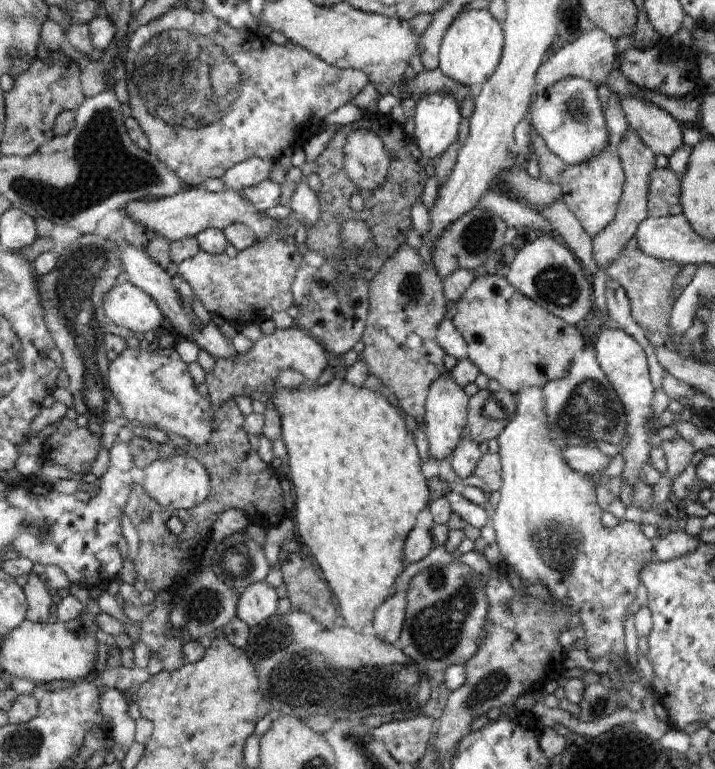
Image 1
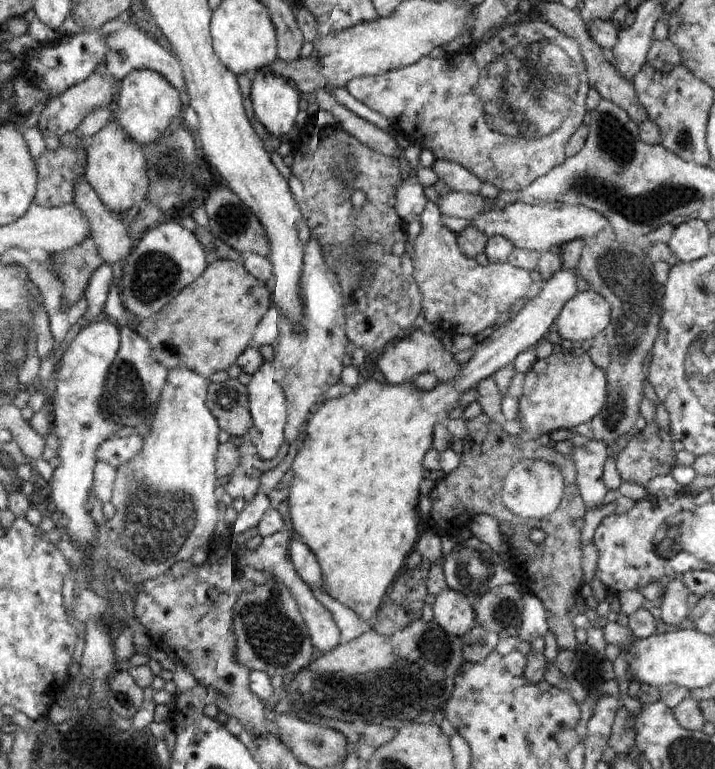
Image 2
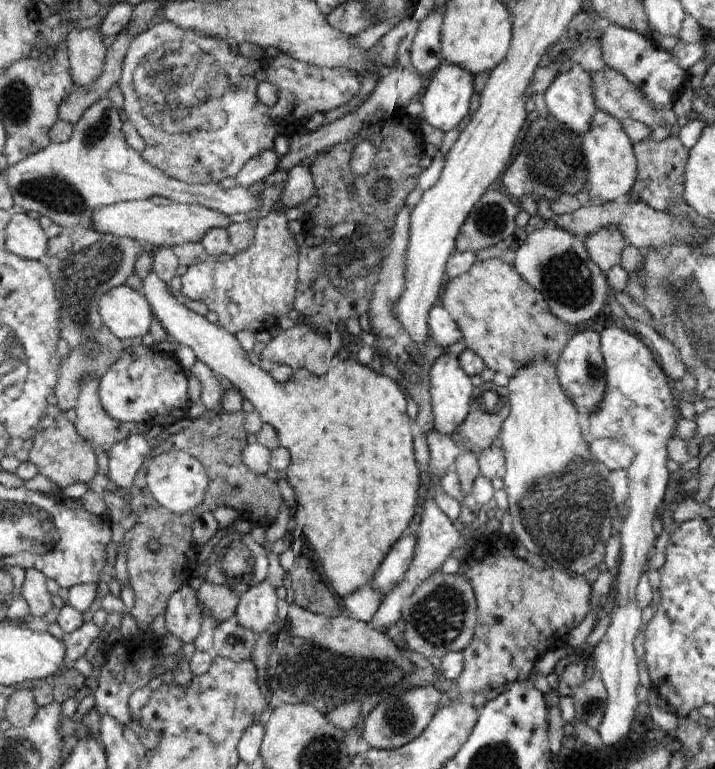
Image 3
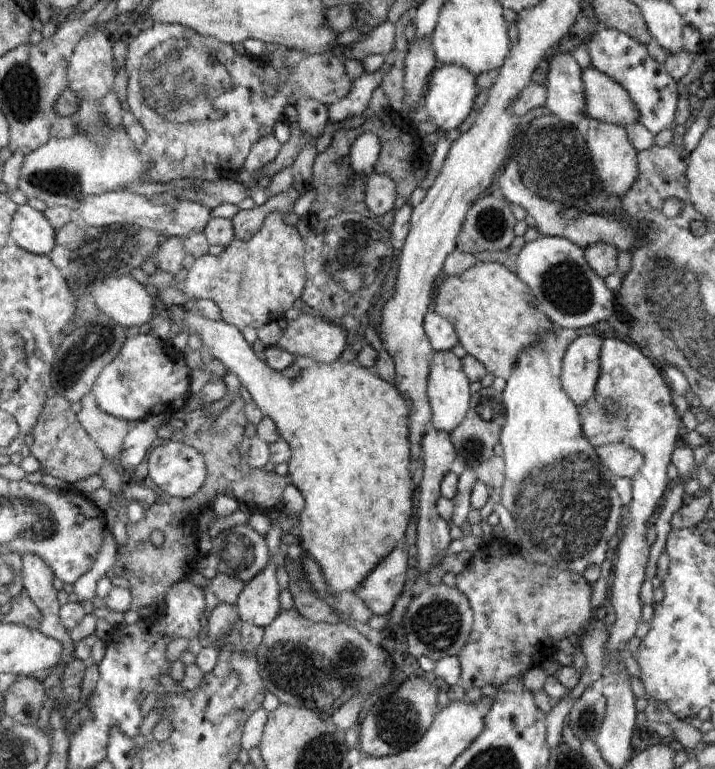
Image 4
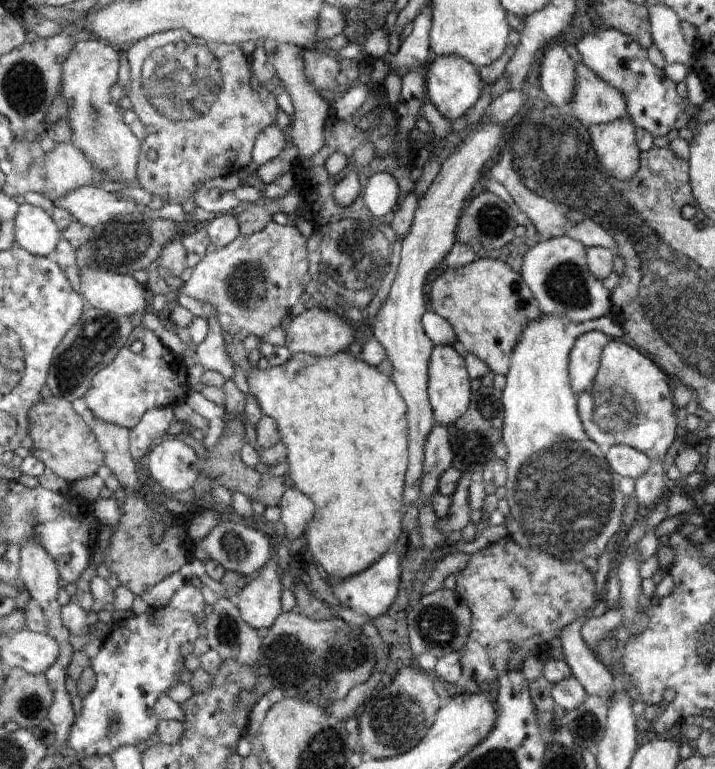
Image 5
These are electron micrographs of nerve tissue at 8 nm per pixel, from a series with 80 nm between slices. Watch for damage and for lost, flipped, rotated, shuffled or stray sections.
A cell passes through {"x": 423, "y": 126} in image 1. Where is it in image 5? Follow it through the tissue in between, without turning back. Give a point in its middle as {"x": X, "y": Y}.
{"x": 453, "y": 84}

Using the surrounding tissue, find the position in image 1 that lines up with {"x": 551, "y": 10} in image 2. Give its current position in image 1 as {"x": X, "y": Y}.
{"x": 161, "y": 0}

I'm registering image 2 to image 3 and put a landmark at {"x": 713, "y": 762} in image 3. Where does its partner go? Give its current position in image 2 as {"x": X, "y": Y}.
{"x": 5, "y": 759}

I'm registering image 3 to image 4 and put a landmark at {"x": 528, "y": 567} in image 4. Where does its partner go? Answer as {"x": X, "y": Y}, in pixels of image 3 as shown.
{"x": 530, "y": 560}

